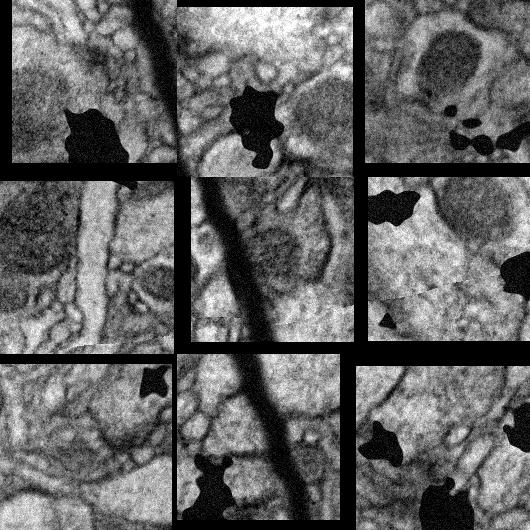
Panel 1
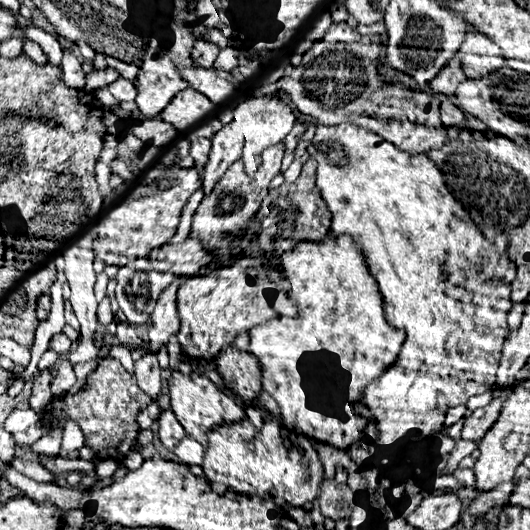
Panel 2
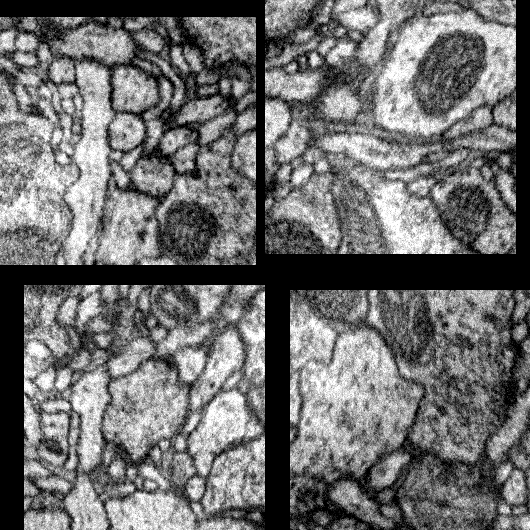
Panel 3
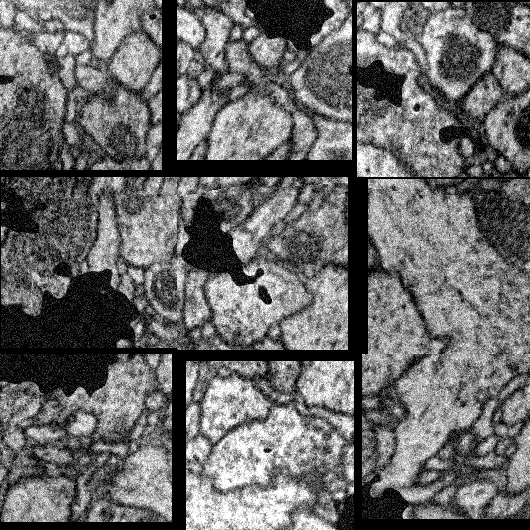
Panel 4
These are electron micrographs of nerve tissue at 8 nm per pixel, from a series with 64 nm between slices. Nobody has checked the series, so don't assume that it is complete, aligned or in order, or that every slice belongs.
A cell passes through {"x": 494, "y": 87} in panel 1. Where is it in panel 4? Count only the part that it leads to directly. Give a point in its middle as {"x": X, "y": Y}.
{"x": 517, "y": 72}

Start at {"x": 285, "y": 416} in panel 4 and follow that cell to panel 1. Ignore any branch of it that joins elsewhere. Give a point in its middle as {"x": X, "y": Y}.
{"x": 248, "y": 423}

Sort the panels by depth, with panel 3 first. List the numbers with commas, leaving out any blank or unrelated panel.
3, 1, 2, 4

